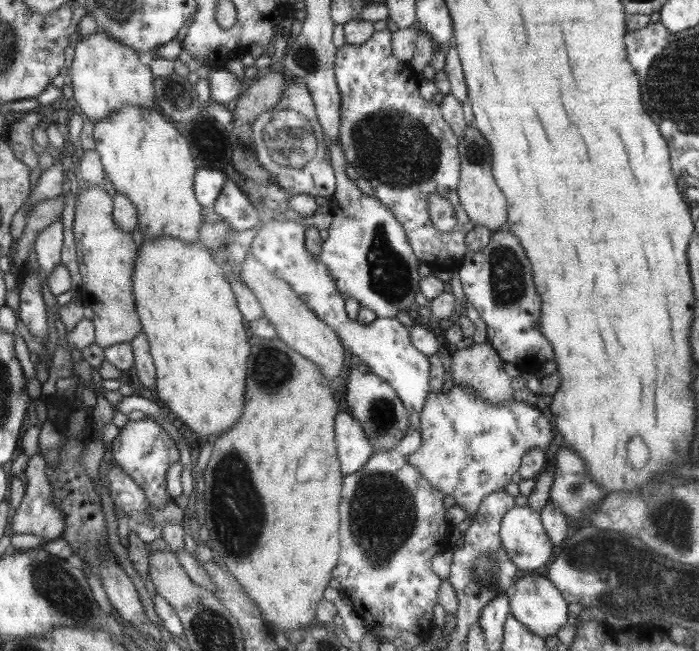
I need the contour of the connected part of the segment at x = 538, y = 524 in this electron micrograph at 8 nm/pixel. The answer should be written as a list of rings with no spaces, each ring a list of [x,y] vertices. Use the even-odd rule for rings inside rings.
[[[515,506],[508,511],[499,536],[508,557],[524,572],[538,572],[552,558],[554,550],[551,538],[544,532],[542,513],[529,506]]]

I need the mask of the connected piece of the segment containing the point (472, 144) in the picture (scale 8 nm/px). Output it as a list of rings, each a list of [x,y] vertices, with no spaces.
[[[467,127],[463,133],[464,135],[458,138],[460,156],[463,157],[463,178],[459,180],[459,200],[463,202],[463,208],[467,211],[470,220],[476,221],[477,225],[486,226],[493,233],[506,222],[508,210],[506,210],[506,198],[492,175],[491,143],[476,128]]]

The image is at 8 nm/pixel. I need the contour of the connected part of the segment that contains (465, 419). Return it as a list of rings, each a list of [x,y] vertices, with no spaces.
[[[454,385],[444,393],[442,390],[430,392],[427,406],[420,413],[420,427],[423,439],[418,451],[406,456],[410,465],[416,467],[446,496],[453,496],[455,504],[467,512],[468,519],[474,520],[478,509],[492,492],[504,491],[510,478],[519,471],[523,456],[534,448],[547,451],[554,442],[554,426],[552,422],[538,410],[538,407],[528,406],[524,400],[508,401],[500,405],[488,403],[484,397],[472,387]]]

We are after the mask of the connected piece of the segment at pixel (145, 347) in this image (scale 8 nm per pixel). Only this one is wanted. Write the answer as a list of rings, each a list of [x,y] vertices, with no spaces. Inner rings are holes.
[[[143,328],[129,343],[134,352],[135,376],[138,378],[136,382],[141,382],[145,392],[148,393],[149,390],[156,388],[157,374],[148,338]]]

